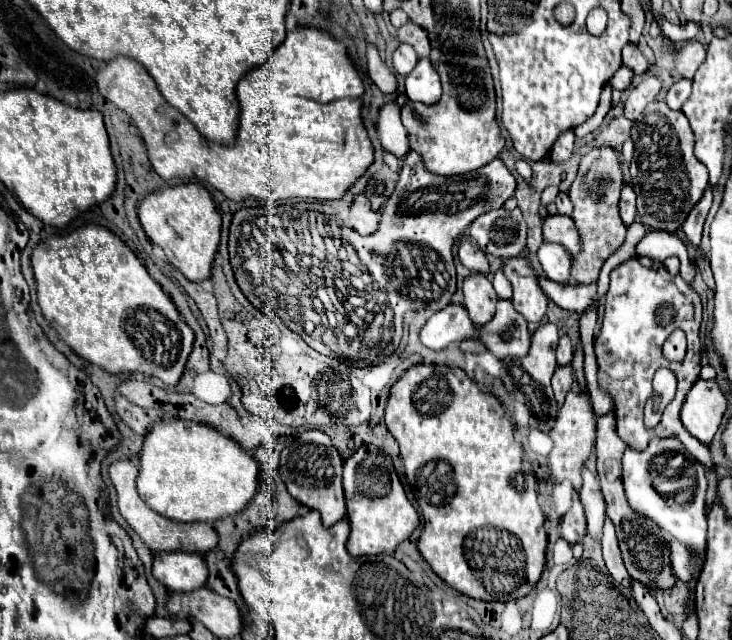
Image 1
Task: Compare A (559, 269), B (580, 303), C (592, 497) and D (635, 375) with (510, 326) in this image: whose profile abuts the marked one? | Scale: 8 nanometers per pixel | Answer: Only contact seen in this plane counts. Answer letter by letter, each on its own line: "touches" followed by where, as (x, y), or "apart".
A: apart
B: apart
C: apart
D: apart

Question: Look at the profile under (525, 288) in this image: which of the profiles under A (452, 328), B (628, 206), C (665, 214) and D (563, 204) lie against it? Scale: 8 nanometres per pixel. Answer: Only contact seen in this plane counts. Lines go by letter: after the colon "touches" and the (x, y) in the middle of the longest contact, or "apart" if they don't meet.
A: apart
B: apart
C: apart
D: apart

